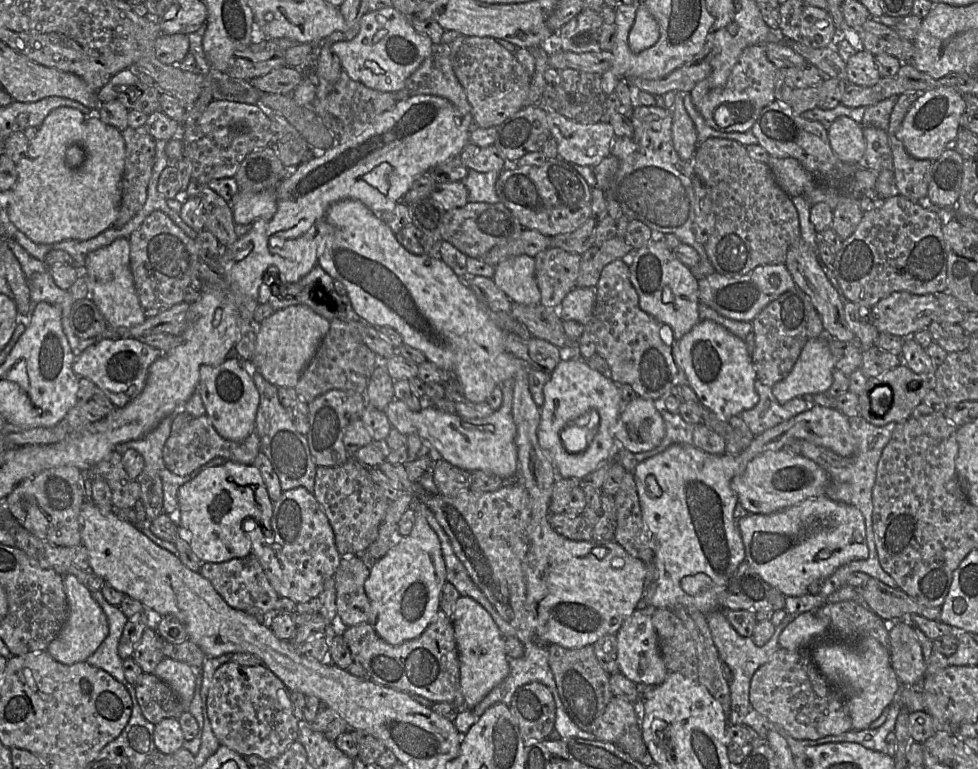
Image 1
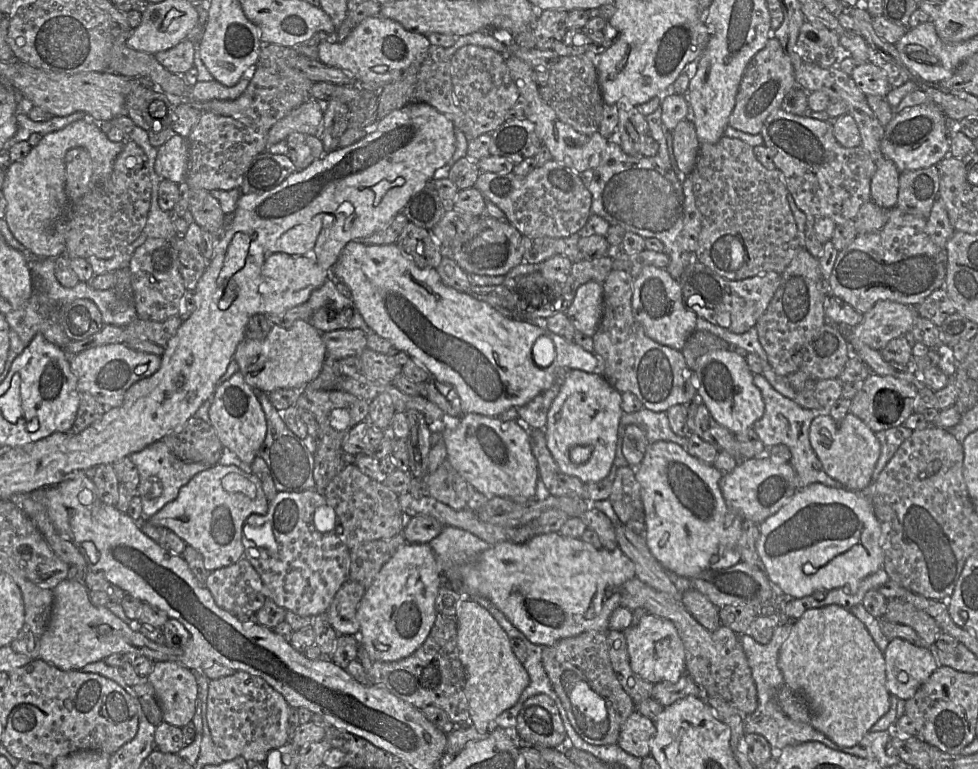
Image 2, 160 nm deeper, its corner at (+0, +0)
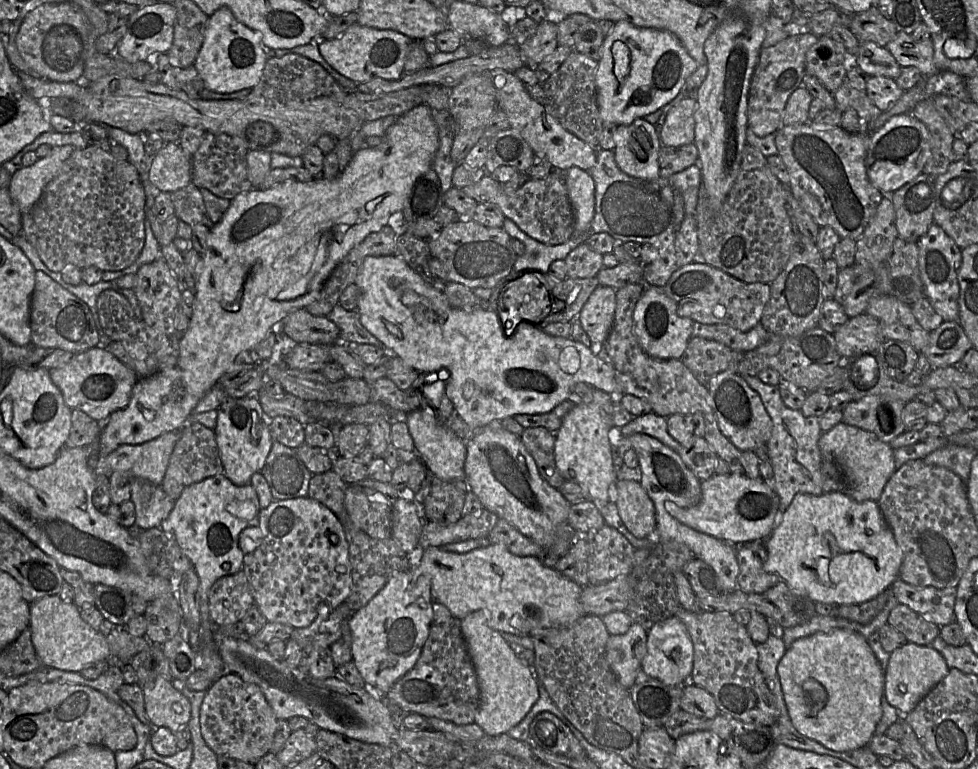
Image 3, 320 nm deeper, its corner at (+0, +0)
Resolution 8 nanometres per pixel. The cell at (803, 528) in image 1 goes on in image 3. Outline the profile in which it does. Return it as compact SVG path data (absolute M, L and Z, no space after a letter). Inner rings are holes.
M845 491L822 495L797 494L766 539L767 559L764 569L776 574L788 587L814 602L855 605L872 600L888 591L899 578L903 553L891 528L874 500L856 501Z

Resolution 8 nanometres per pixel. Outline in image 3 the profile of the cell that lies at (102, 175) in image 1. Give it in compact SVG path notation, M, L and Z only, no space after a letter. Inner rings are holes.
M71 145L55 146L47 156L39 158L33 165L16 170L8 189L21 213L28 211L39 200L45 186L58 174L74 151Z

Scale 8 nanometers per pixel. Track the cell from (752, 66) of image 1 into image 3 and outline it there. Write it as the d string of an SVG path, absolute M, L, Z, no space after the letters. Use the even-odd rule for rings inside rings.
M804 33L787 36L777 44L761 48L748 92L747 129L758 137L775 134L782 125L782 116L790 95L802 85L806 69L806 54L818 36Z

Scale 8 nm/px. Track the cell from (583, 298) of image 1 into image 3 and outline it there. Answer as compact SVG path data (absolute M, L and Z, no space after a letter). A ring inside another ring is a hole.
M597 286L577 319L593 344L603 344L612 328L616 309L616 290Z

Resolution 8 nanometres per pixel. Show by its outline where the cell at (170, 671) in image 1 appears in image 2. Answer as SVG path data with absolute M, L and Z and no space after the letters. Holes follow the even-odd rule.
M173 661L154 662L147 676L162 710L163 721L184 727L196 711L198 684L194 671Z

